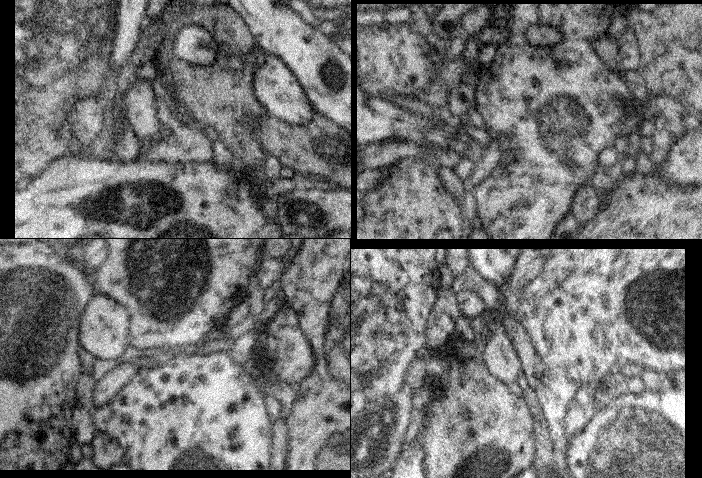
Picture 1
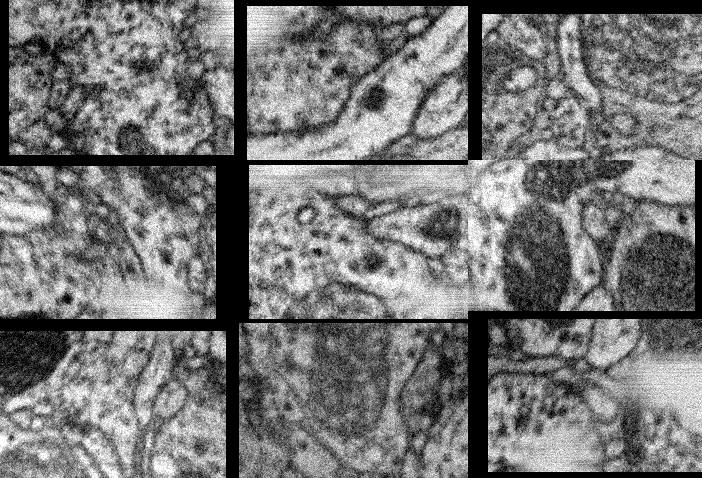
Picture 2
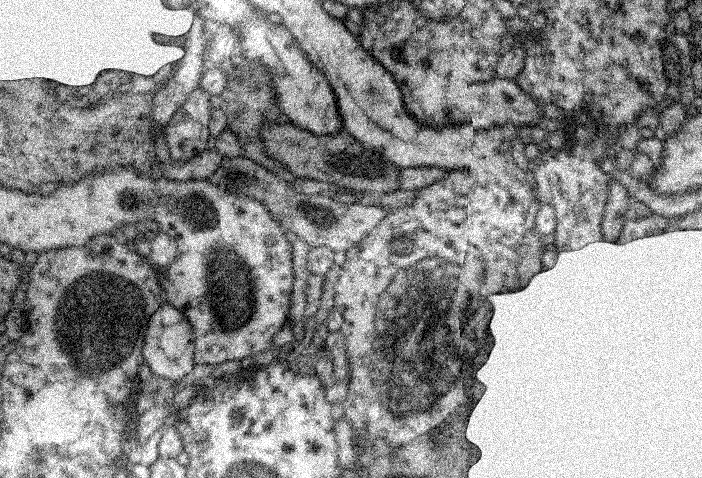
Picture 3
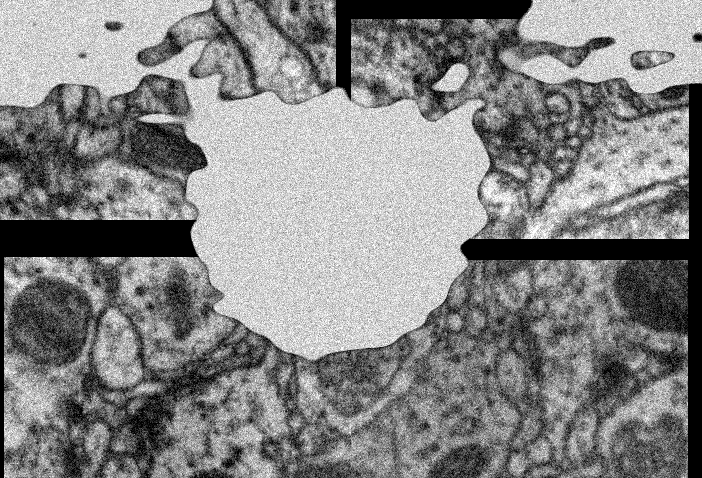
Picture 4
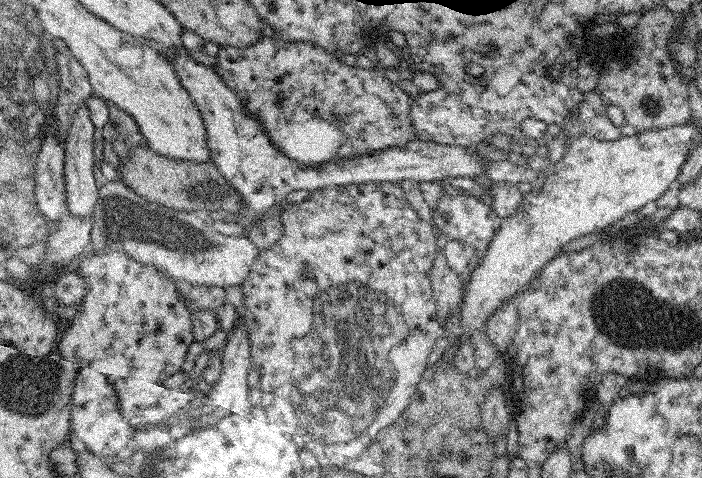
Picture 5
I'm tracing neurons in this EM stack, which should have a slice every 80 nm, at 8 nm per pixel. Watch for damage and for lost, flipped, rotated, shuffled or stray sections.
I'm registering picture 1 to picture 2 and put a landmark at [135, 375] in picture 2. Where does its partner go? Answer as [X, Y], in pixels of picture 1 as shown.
[538, 338]

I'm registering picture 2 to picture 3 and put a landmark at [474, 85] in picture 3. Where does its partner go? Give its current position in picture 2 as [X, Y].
[269, 137]

